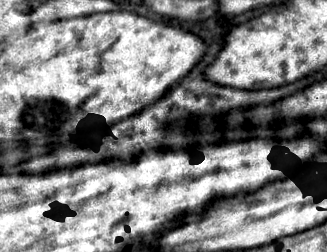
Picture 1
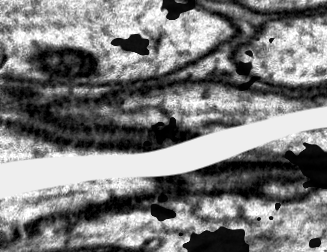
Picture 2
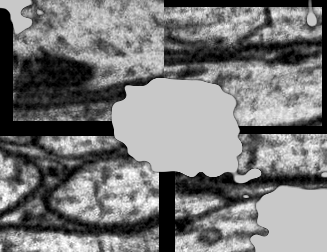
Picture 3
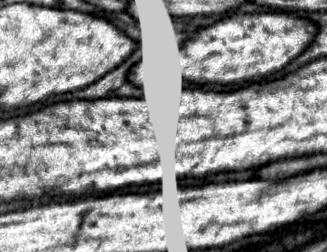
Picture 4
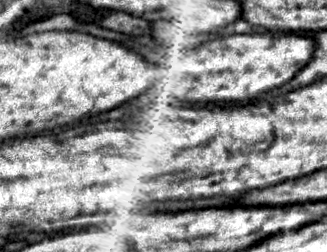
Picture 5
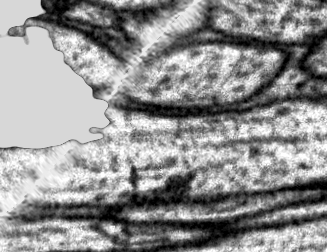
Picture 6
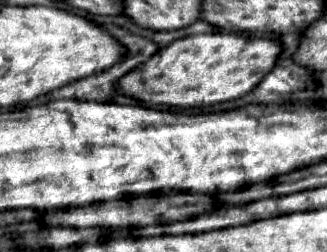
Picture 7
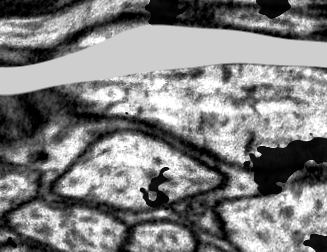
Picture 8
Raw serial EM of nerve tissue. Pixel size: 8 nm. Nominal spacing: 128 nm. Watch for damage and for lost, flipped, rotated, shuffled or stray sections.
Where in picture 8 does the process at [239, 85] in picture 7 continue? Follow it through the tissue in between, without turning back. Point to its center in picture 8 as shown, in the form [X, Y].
[132, 169]

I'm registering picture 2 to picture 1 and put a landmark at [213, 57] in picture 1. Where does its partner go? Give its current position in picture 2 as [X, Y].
[255, 46]

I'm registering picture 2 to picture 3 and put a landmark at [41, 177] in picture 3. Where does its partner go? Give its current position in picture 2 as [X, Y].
[210, 30]

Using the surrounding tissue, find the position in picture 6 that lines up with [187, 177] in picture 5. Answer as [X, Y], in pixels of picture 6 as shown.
[164, 178]

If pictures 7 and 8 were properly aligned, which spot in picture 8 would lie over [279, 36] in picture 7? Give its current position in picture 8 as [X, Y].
[37, 197]

